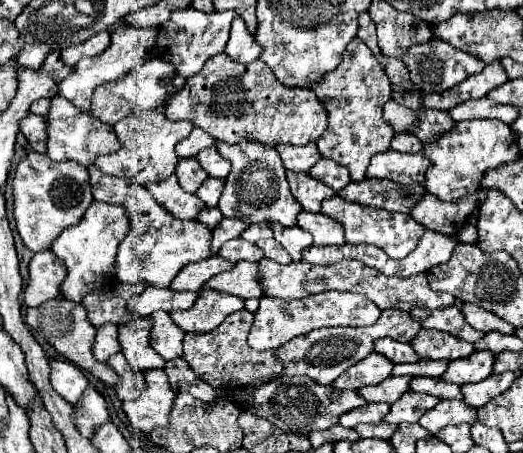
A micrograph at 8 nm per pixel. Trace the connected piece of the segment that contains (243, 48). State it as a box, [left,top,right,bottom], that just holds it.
[226,16,262,62]

